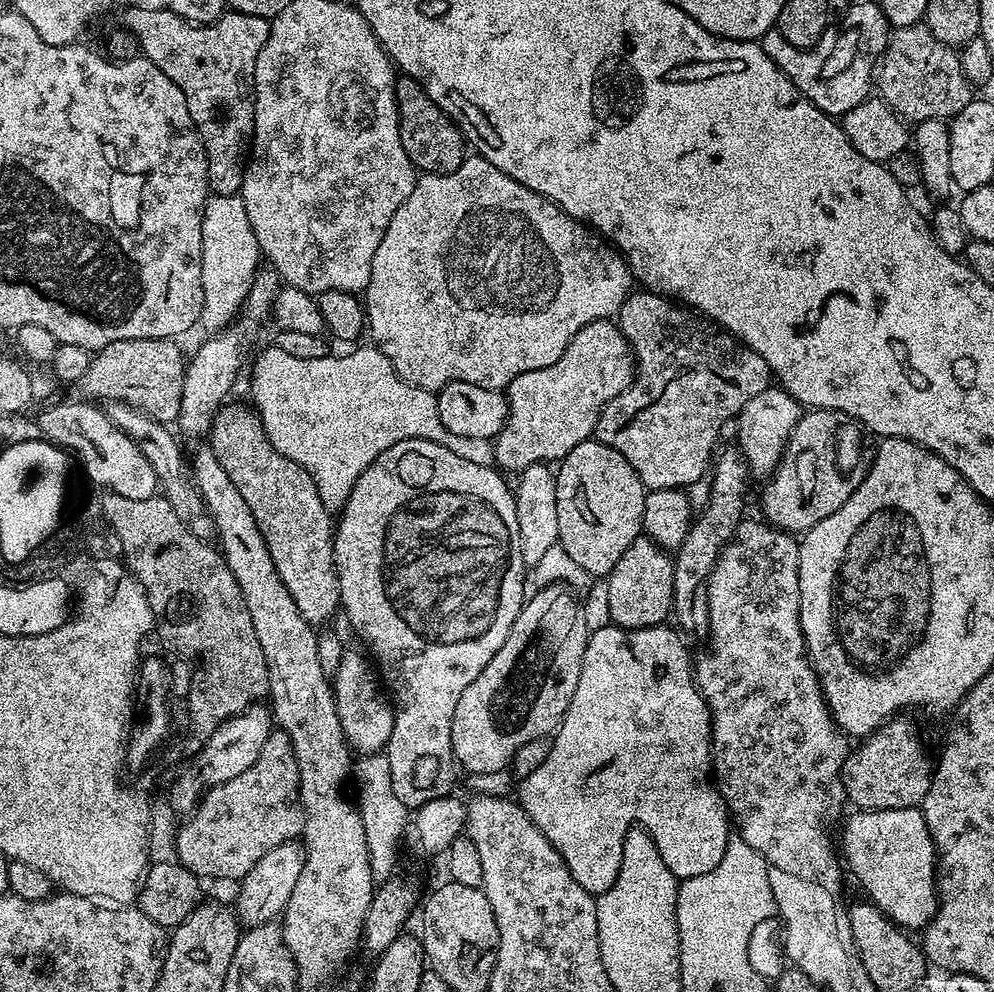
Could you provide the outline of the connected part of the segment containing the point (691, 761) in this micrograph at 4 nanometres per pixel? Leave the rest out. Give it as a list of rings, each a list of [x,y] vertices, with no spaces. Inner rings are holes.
[[[610,623],[604,629],[589,635],[586,654],[582,658],[582,674],[578,674],[578,687],[574,690],[574,698],[570,698],[566,714],[560,719],[560,727],[551,737],[550,754],[544,759],[542,766],[536,767],[529,777],[521,779],[518,784],[518,803],[524,809],[524,813],[532,819],[534,826],[538,826],[538,830],[542,830],[542,834],[552,843],[554,850],[558,850],[564,865],[568,867],[570,874],[574,874],[574,882],[578,882],[582,890],[597,898],[606,890],[610,890],[610,886],[614,886],[618,878],[624,839],[628,837],[631,828],[639,826],[647,830],[654,846],[658,846],[658,854],[662,854],[662,862],[670,866],[677,881],[689,880],[714,870],[718,862],[721,862],[730,839],[730,813],[724,805],[720,791],[716,789],[716,781],[712,775],[712,715],[706,706],[704,696],[696,688],[693,657],[688,657],[688,648],[680,641],[681,633],[675,627],[668,627],[617,628],[615,624]]]

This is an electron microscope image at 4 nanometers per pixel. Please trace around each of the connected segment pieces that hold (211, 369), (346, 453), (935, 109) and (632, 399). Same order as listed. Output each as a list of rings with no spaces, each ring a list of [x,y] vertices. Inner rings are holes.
[[[272,270],[257,272],[250,286],[250,294],[244,300],[242,315],[239,319],[229,324],[227,328],[209,335],[207,337],[209,340],[193,356],[190,356],[184,369],[182,406],[178,421],[178,432],[181,437],[207,437],[211,433],[214,418],[232,396],[234,382],[241,368],[245,367],[244,355],[247,354],[248,347],[255,342],[256,331],[259,330],[260,323],[264,319],[266,321],[269,319],[272,303],[276,301],[281,287],[282,281],[276,272]]]
[[[269,346],[257,358],[256,364],[253,363],[251,365],[252,390],[250,400],[256,411],[260,413],[260,421],[266,430],[266,438],[270,438],[270,446],[274,446],[274,450],[278,450],[278,454],[290,458],[290,462],[298,462],[298,466],[302,466],[302,470],[306,470],[306,474],[310,474],[310,478],[314,478],[314,486],[318,486],[318,498],[322,498],[322,506],[326,506],[329,512],[333,514],[343,510],[346,502],[350,498],[350,490],[354,490],[354,482],[358,482],[358,478],[364,473],[366,466],[370,466],[370,462],[374,462],[374,458],[378,458],[378,454],[382,454],[382,450],[390,450],[390,446],[394,446],[403,440],[429,440],[430,442],[438,442],[442,446],[454,450],[454,454],[458,454],[461,458],[475,462],[477,466],[495,465],[496,449],[493,441],[487,440],[486,438],[462,438],[458,434],[450,434],[446,430],[446,426],[442,426],[442,418],[438,418],[436,393],[428,392],[424,388],[419,388],[413,384],[408,384],[394,370],[394,366],[390,366],[390,358],[386,358],[386,354],[382,354],[374,346],[367,347],[356,348],[353,352],[346,353],[345,356],[325,354],[322,358],[294,358],[290,354],[286,354],[286,350]]]
[[[923,22],[897,28],[889,35],[888,45],[884,47],[884,55],[880,57],[874,73],[874,88],[879,99],[885,100],[894,114],[898,114],[901,120],[912,126],[930,118],[951,121],[953,116],[966,110],[966,106],[974,98],[974,86],[966,78],[966,74],[962,74],[957,49],[938,42],[938,38],[930,34],[928,25]]]
[[[647,290],[636,291],[625,298],[618,313],[622,334],[636,357],[636,376],[625,392],[618,394],[618,398],[600,411],[594,436],[606,446],[618,450],[618,454],[634,466],[645,489],[688,490],[709,471],[714,460],[712,447],[717,447],[721,425],[739,416],[742,406],[769,388],[774,377],[762,354],[747,348],[723,328],[693,314],[667,296]]]

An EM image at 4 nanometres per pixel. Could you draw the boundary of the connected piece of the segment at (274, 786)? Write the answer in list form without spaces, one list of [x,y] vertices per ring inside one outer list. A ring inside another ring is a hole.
[[[273,730],[258,762],[254,762],[250,770],[238,774],[238,778],[230,778],[230,782],[222,782],[222,786],[214,786],[206,792],[191,815],[185,819],[189,820],[181,826],[176,836],[175,859],[195,876],[239,882],[252,869],[254,862],[270,854],[274,846],[295,841],[303,833],[304,817],[304,805],[300,803],[300,771],[294,746],[286,733]]]

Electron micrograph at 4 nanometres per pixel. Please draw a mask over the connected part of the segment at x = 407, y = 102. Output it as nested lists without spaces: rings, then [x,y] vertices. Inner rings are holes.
[[[403,74],[397,75],[395,86],[396,105],[400,111],[400,141],[402,142],[402,150],[406,150],[410,162],[421,173],[434,176],[450,174],[454,170],[458,170],[458,166],[462,166],[462,162],[466,159],[466,151],[464,152],[464,148],[466,149],[466,141],[460,132],[460,125],[455,124],[453,120],[431,100],[426,94],[424,87],[414,78]]]

